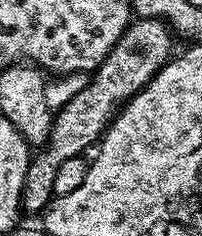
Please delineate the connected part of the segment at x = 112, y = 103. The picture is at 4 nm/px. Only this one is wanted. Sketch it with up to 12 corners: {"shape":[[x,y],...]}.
{"shape":[[134,19],[29,161],[26,213],[88,153],[175,52],[164,19]]}

